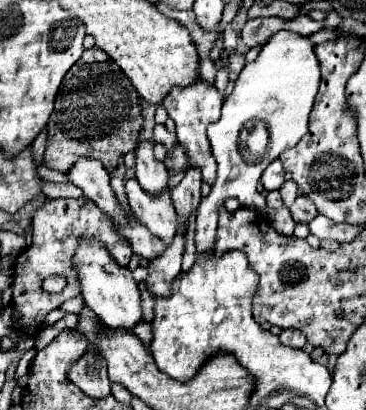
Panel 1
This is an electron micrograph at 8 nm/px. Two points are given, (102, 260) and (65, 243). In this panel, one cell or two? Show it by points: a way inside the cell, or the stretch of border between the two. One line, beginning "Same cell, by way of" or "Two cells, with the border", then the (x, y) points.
Two cells, with the border (80, 296), (81, 288), (78, 285), (72, 261), (76, 250), (76, 243), (80, 237), (101, 241), (110, 250), (110, 255), (120, 265), (128, 266)

